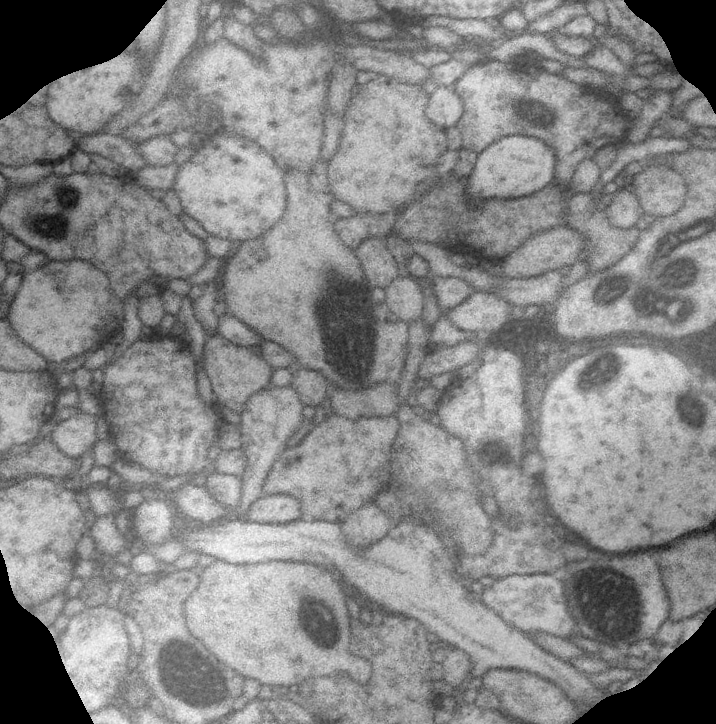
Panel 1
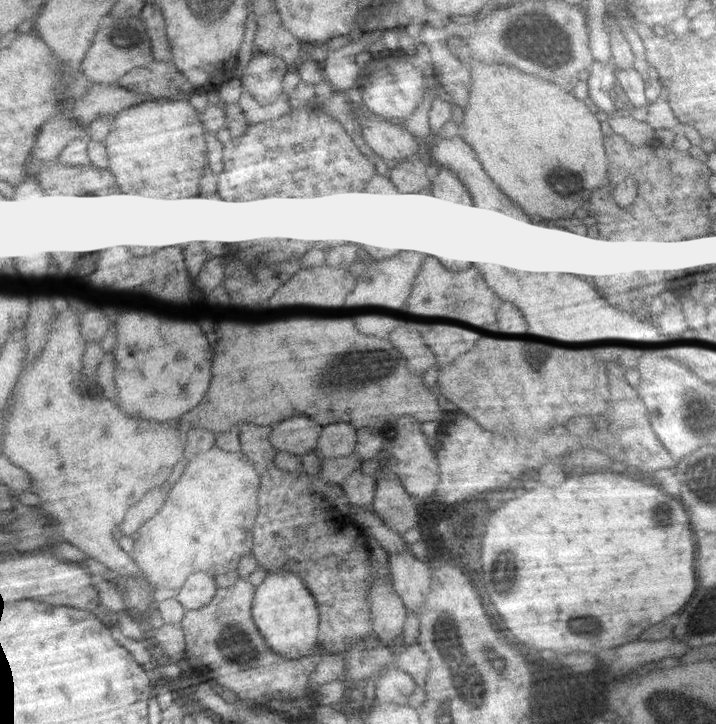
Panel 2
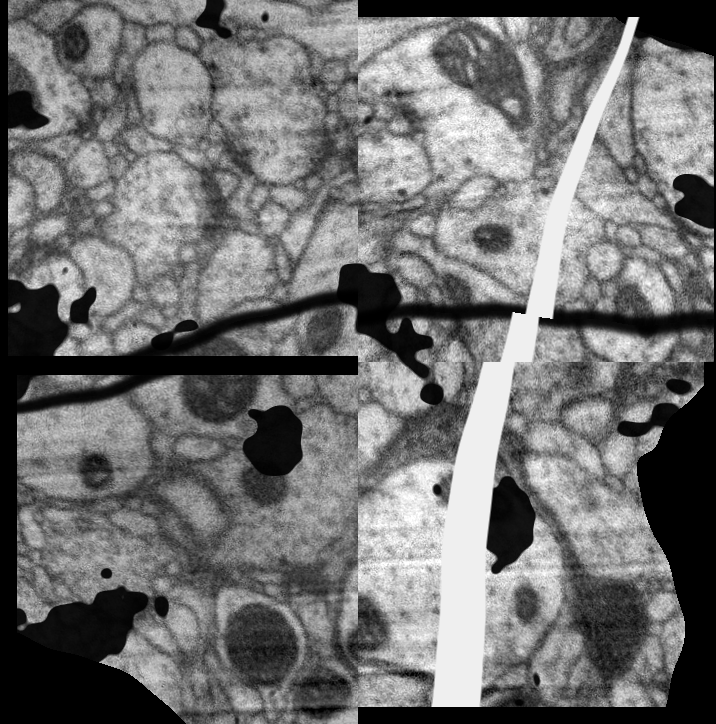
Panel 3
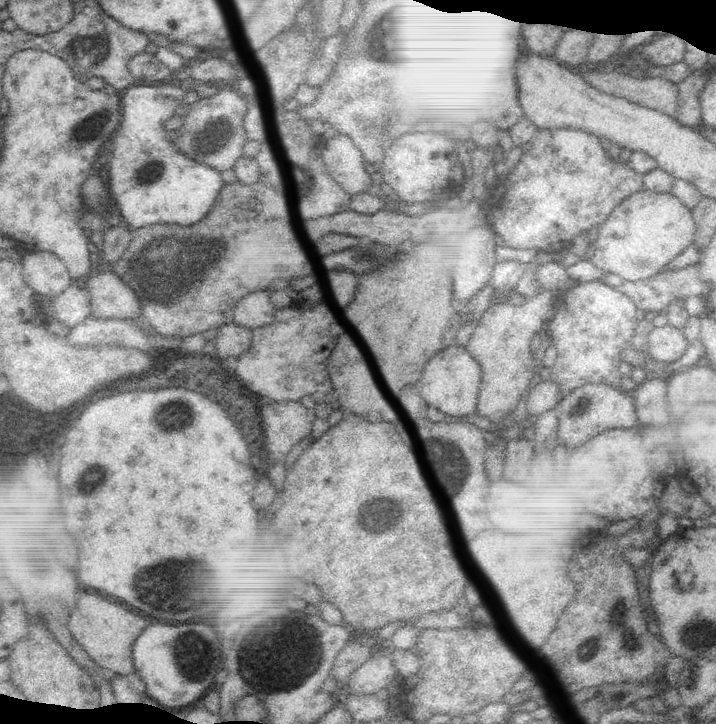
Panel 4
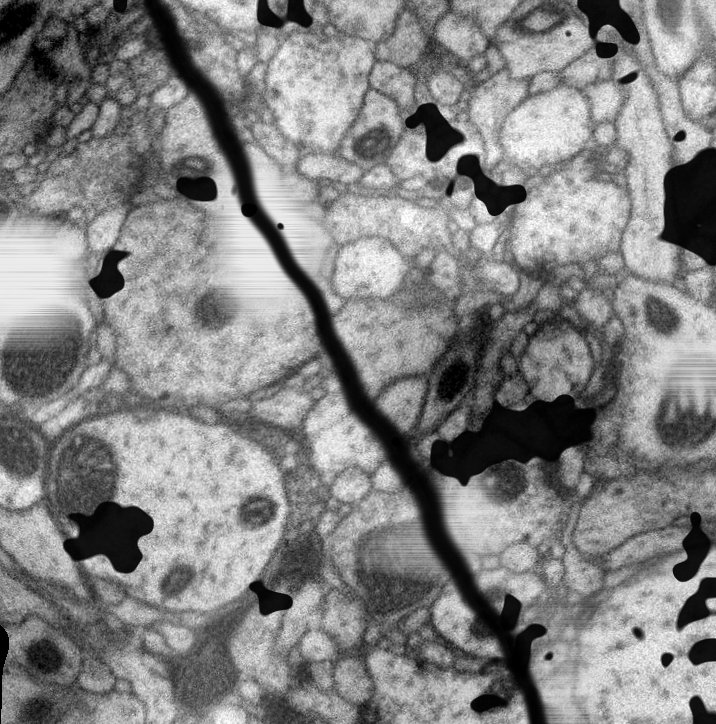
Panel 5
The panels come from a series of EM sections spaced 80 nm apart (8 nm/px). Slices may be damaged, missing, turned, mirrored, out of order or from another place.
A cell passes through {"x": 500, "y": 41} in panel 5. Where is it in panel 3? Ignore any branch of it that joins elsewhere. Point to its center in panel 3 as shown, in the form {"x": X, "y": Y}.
{"x": 90, "y": 45}

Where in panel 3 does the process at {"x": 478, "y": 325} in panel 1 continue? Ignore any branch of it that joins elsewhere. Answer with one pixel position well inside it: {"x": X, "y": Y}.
{"x": 449, "y": 377}

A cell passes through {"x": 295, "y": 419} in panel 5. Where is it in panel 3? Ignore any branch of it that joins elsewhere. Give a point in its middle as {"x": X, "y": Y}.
{"x": 365, "y": 433}

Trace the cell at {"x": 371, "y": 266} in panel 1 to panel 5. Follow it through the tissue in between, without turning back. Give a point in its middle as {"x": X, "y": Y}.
{"x": 399, "y": 405}

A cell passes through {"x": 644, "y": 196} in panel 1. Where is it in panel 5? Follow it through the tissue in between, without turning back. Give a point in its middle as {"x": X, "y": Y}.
{"x": 354, "y": 683}

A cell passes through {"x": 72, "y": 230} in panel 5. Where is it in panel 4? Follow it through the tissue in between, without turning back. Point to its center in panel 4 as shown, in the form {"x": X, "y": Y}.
{"x": 375, "y": 672}

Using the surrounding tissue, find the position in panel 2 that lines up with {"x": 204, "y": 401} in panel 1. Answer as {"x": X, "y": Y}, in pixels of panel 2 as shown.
{"x": 317, "y": 258}

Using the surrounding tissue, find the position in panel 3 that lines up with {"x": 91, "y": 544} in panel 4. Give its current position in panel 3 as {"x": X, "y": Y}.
{"x": 493, "y": 655}

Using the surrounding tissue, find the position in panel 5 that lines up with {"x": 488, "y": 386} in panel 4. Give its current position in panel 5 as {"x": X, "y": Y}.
{"x": 371, "y": 232}

